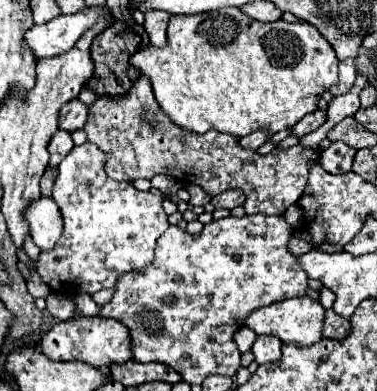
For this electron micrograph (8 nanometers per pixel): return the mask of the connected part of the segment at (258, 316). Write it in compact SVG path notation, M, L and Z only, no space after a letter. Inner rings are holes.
M309 296L303 298L291 298L291 300L281 300L279 304L269 304L259 310L255 310L247 320L245 326L251 328L255 334L271 334L277 336L283 344L293 344L299 348L315 344L315 340L321 340L321 330L323 330L323 314L325 308L317 302L311 300Z

